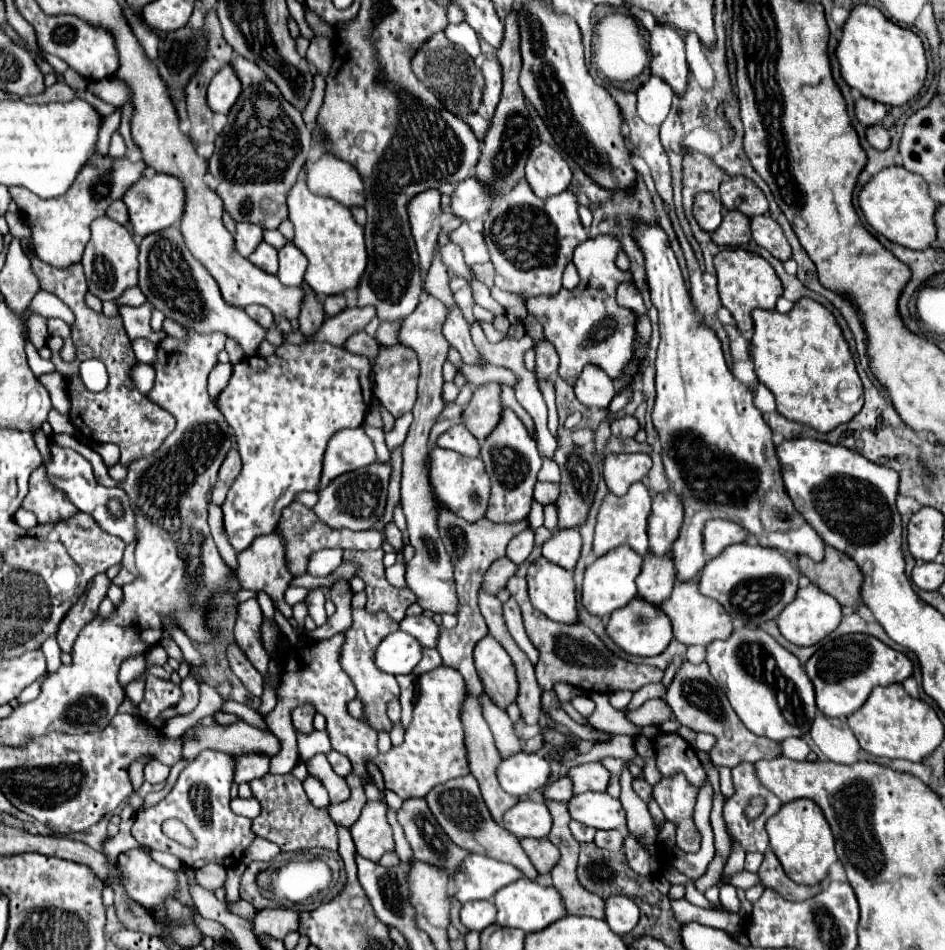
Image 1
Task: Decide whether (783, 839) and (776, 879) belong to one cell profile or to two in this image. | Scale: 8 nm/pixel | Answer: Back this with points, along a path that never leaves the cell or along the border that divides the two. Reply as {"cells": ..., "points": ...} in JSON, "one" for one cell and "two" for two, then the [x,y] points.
{"cells":"two","points":[[770,849],[772,849],[776,858],[780,861],[784,872],[790,880],[804,886],[823,886]]}

